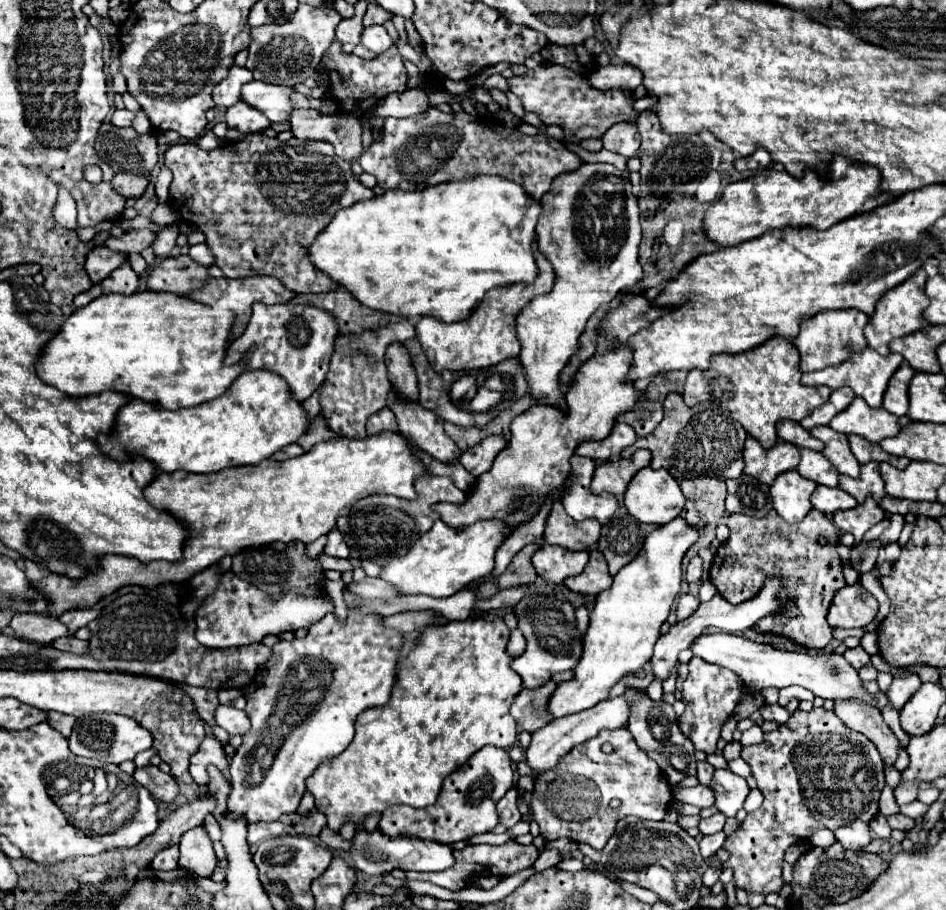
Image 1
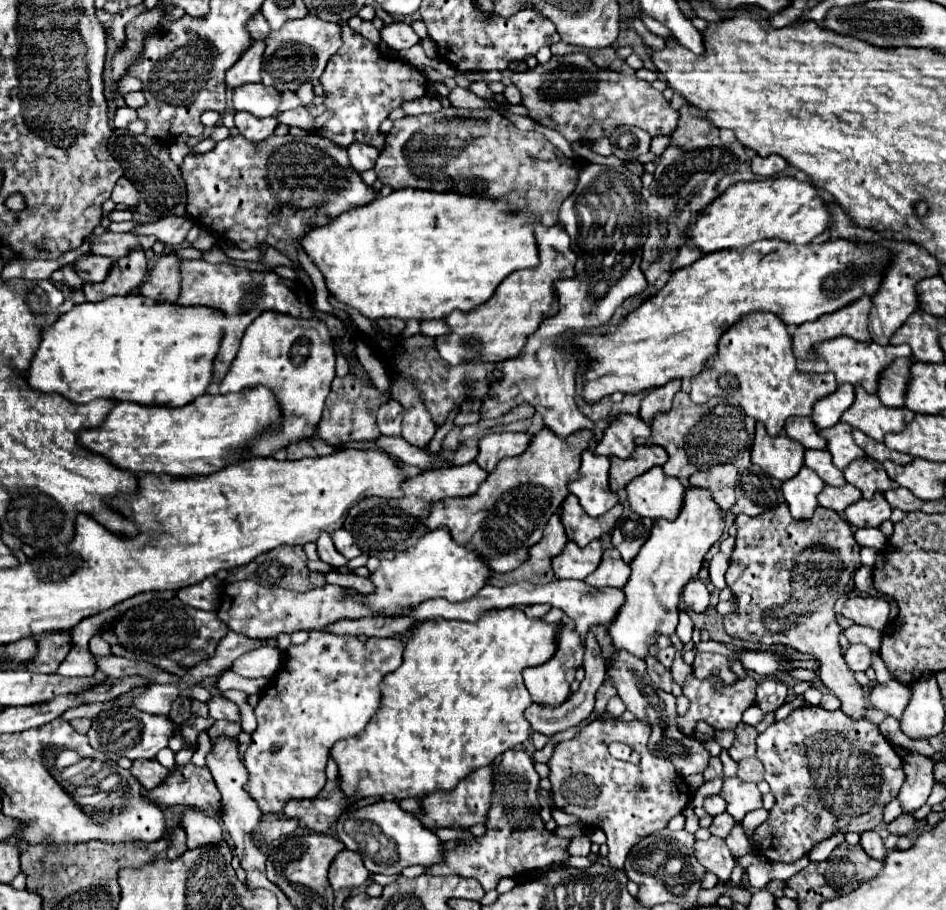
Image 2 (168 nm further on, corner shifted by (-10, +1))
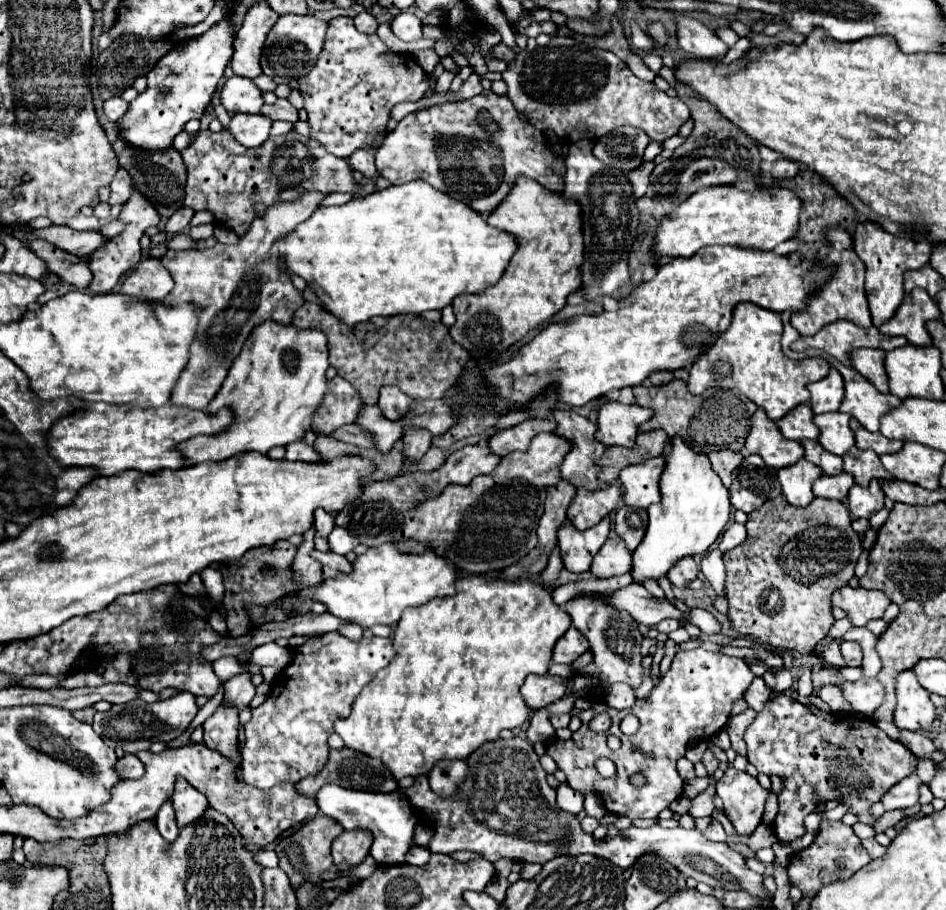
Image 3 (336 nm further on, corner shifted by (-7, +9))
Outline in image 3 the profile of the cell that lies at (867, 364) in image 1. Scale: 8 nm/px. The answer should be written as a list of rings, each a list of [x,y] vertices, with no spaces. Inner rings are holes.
[[[833,322],[831,326],[819,330],[815,336],[801,338],[791,344],[793,350],[825,350],[835,360],[843,362],[845,366],[851,366],[851,354],[861,348],[883,348],[883,350],[895,350],[907,344],[907,338],[901,336],[885,336],[875,326],[871,328],[857,328],[851,322]]]

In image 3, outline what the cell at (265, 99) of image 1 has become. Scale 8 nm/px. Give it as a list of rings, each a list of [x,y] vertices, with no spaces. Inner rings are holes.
[[[231,76],[221,90],[221,104],[227,112],[249,112],[259,114],[263,102],[263,92],[245,76]]]

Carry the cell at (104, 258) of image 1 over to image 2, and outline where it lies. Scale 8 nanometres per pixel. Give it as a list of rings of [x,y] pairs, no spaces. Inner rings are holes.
[[[88,256],[76,262],[76,272],[84,282],[102,282],[108,276],[108,266],[112,262],[114,262],[112,258]]]

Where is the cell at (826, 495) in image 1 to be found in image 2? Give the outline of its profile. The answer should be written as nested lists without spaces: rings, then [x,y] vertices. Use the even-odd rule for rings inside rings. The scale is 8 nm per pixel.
[[[846,484],[842,488],[834,488],[834,486],[824,486],[824,490],[818,494],[818,502],[820,506],[824,508],[830,508],[830,510],[836,510],[838,514],[850,506],[852,502],[858,502],[862,498],[862,492],[852,486],[852,484]]]

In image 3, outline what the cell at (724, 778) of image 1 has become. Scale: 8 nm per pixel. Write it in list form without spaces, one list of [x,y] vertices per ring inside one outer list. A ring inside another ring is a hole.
[[[733,766],[725,770],[715,788],[723,800],[725,816],[733,822],[737,834],[751,834],[763,818],[763,806],[769,792],[761,788],[753,776]]]

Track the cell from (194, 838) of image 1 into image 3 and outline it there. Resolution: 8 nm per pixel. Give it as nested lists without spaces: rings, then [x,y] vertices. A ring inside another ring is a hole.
[[[177,778],[175,782],[175,794],[173,794],[173,808],[177,814],[177,826],[185,828],[193,822],[197,822],[197,818],[201,818],[201,814],[205,814],[205,810],[209,808],[207,798],[197,792],[193,786],[189,786],[183,778]]]

